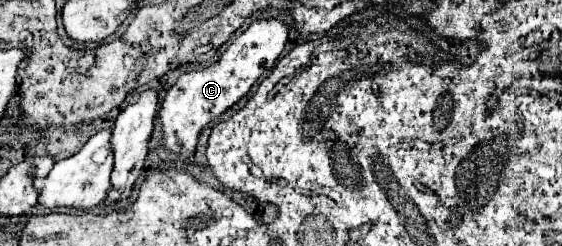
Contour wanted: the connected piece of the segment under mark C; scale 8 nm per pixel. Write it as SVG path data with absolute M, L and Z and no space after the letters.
M255 19L223 53L221 57L205 67L193 69L177 79L177 83L167 91L161 103L161 125L163 125L163 145L183 157L189 157L195 151L197 137L205 125L219 117L225 109L235 105L251 85L269 71L283 47L287 43L289 27L279 19Z

